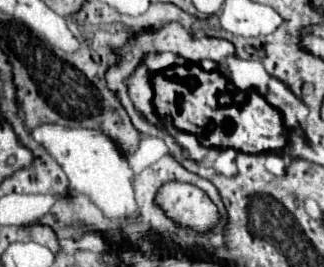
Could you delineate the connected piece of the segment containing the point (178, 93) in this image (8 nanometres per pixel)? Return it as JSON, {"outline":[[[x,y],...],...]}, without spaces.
{"outline":[[[173,65],[153,75],[153,87],[155,87],[153,103],[155,103],[157,113],[161,117],[169,115],[173,119],[173,125],[179,131],[193,133],[199,139],[199,143],[205,147],[221,147],[221,149],[231,147],[243,153],[275,153],[275,151],[283,151],[285,145],[289,143],[289,131],[283,125],[281,111],[271,107],[265,101],[265,97],[259,95],[257,89],[241,91],[219,71],[205,73],[199,65]]]}

